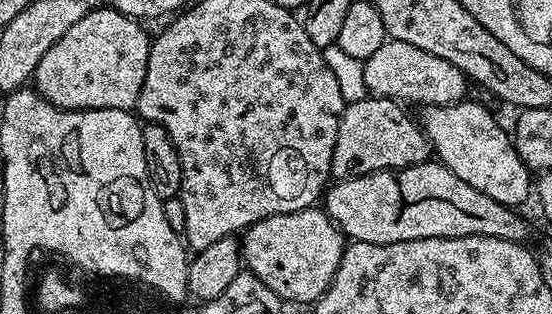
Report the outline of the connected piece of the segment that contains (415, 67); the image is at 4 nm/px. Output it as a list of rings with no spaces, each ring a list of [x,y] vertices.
[[[386,39],[383,46],[379,46],[379,50],[375,50],[375,54],[371,54],[371,58],[364,60],[365,77],[367,78],[367,86],[370,93],[374,96],[387,96],[390,100],[398,102],[406,102],[410,100],[416,106],[424,106],[427,104],[460,104],[466,99],[468,88],[471,88],[470,81],[459,70],[459,66],[451,66],[451,62],[447,62],[447,58],[435,58],[435,54],[427,54],[427,50],[419,50],[419,46],[407,46],[407,42],[399,42],[398,40]]]

